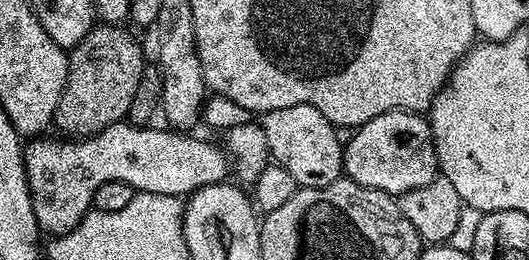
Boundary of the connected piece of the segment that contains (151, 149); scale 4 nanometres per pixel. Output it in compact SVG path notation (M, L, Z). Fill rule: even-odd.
M123 120L110 124L92 137L79 140L65 140L63 137L37 136L25 145L24 167L30 196L34 204L34 216L41 231L48 236L59 236L70 232L93 209L94 192L110 180L118 180L132 186L133 191L142 194L162 196L191 196L196 190L210 184L225 181L230 174L230 155L223 145L215 146L204 138L191 138L191 133L177 132L172 128L155 130L155 125L134 126Z

